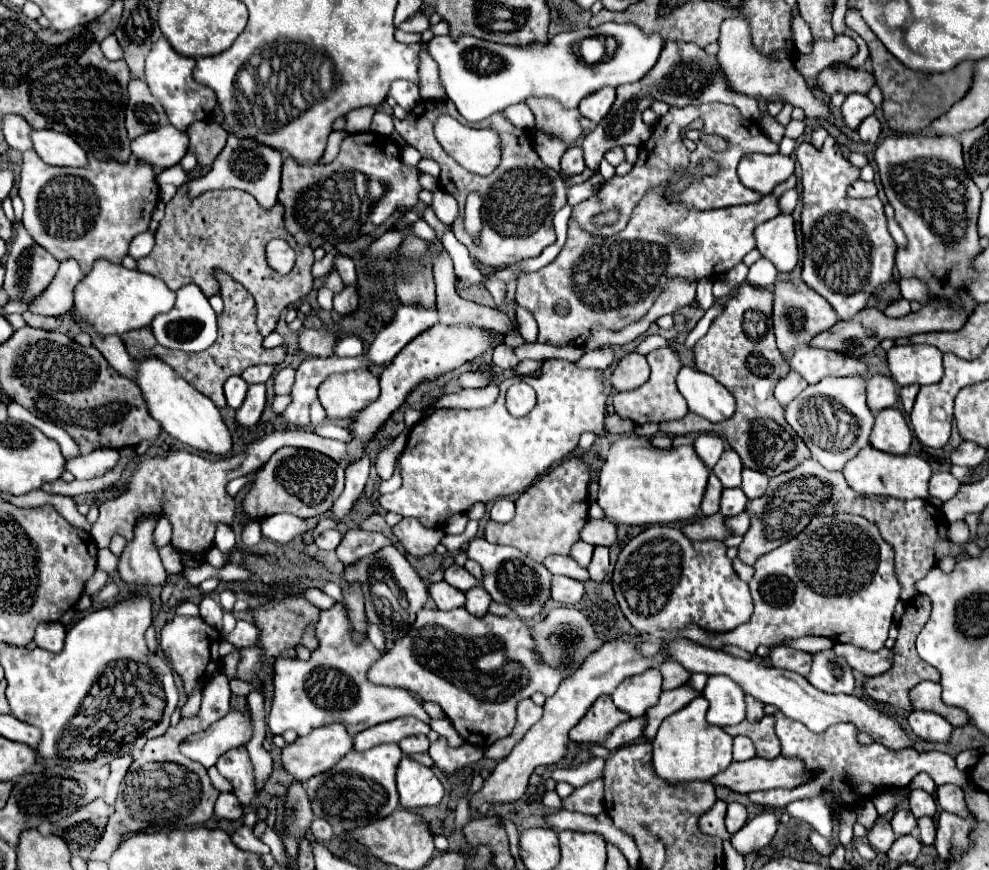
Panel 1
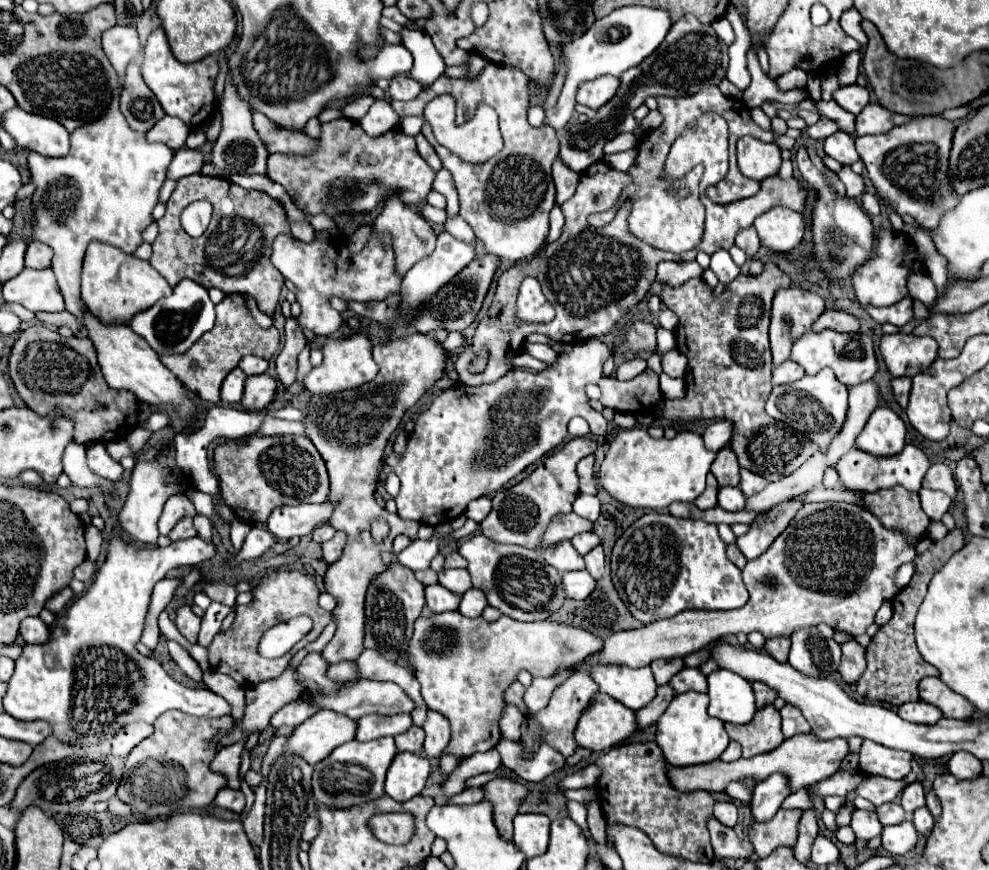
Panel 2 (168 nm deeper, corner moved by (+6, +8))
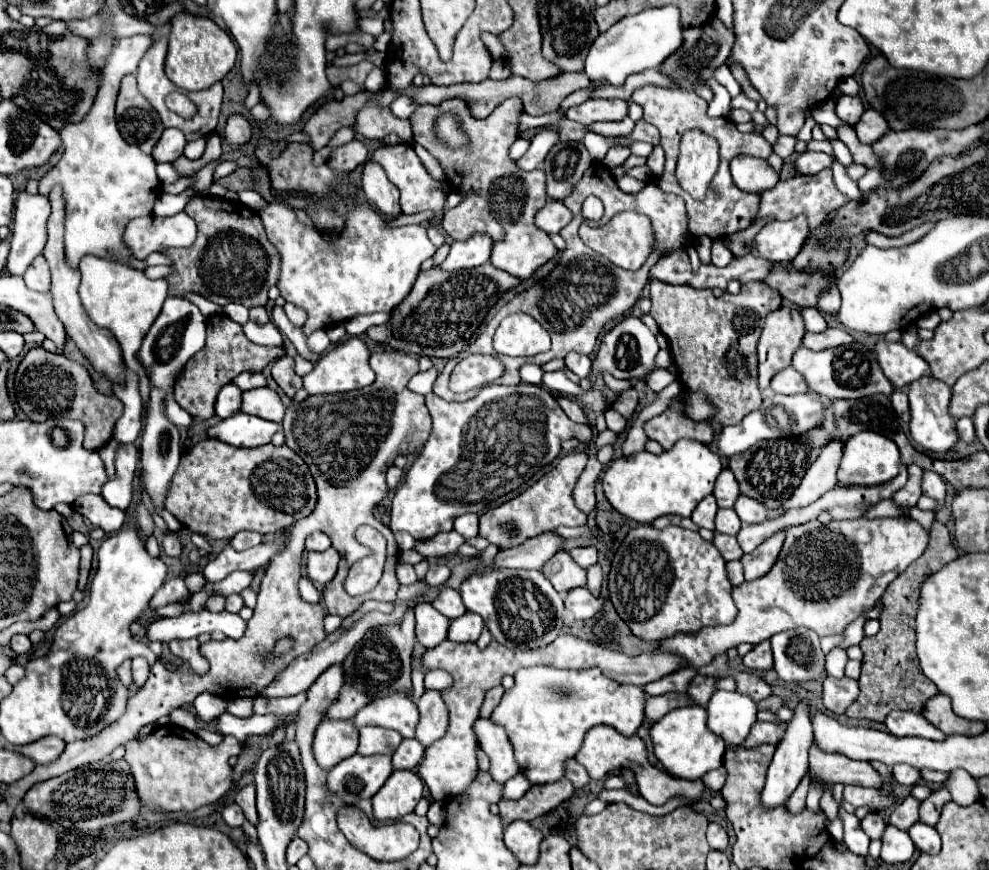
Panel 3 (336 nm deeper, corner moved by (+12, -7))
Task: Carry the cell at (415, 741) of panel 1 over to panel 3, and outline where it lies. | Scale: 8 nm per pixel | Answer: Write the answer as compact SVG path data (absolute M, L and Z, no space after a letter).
M403 739L393 753L393 769L415 769L425 755L425 747L417 739Z

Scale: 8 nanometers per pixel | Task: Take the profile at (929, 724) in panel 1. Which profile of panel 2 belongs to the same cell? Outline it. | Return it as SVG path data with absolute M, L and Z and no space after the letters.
M923 700L917 702L905 702L899 708L899 716L907 722L915 722L915 724L935 724L937 720L943 718L943 714L939 712L939 708L935 708L933 704L927 704Z

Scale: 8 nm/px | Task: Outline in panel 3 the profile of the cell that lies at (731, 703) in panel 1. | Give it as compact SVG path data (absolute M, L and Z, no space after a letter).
M717 691L707 705L707 725L727 745L741 745L757 721L757 703L743 693Z

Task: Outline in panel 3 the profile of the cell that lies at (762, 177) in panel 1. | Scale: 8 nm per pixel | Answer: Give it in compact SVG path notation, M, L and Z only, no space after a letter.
M739 155L731 161L731 175L735 185L747 193L763 193L779 181L779 173L765 159L749 155Z

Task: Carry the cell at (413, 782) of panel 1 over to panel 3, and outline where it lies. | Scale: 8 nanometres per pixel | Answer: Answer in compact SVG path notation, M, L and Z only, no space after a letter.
M393 771L387 783L373 797L373 815L379 821L401 819L413 813L423 797L423 779L413 771Z

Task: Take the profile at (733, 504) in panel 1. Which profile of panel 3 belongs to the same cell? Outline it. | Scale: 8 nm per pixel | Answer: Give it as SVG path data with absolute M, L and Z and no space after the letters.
M719 509L717 517L715 517L715 529L719 533L737 535L739 529L741 529L741 521L739 521L735 509Z

